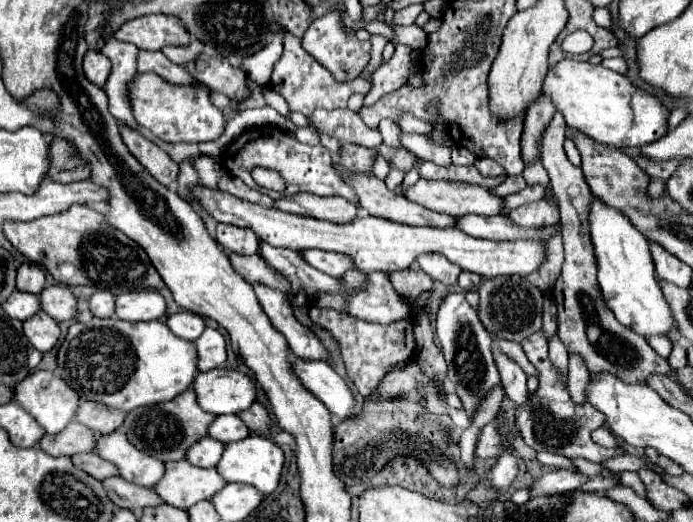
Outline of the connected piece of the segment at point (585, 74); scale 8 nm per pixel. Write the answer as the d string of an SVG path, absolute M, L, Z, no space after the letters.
M564 59L554 69L548 69L542 91L554 99L556 109L564 113L570 127L598 143L630 149L648 145L668 133L670 111L662 105L662 101L656 95L638 89L626 75L602 65Z

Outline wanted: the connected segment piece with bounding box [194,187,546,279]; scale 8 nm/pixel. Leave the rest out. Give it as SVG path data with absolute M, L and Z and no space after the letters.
M194 189L196 199L200 201L202 209L208 211L218 223L230 223L236 227L252 229L262 241L274 247L288 247L294 251L304 249L322 249L322 251L336 251L350 255L356 261L356 267L364 273L372 271L400 271L408 269L414 259L422 253L440 253L448 257L452 263L462 267L464 271L472 271L480 277L498 277L498 275L528 275L540 267L546 259L546 245L540 241L486 241L486 239L472 239L464 235L460 229L438 229L438 227L412 227L394 223L388 219L360 215L354 223L348 225L334 225L328 221L320 221L314 217L302 217L284 213L280 209L266 209L260 205L252 205L248 201L234 199L232 195L218 191L218 189Z

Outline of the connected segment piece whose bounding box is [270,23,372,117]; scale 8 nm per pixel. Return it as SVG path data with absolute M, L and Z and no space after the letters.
M272 23L272 33L278 33L278 31L284 33L284 53L274 65L270 85L276 93L280 93L286 99L286 103L290 105L290 111L298 111L298 113L310 117L316 109L326 109L326 111L344 109L352 93L366 95L370 91L370 87L372 87L370 81L361 77L344 83L336 81L330 75L330 71L326 71L325 67L316 63L316 59L312 59L312 55L308 55L308 51L302 49L300 39L296 35L286 31L282 25Z

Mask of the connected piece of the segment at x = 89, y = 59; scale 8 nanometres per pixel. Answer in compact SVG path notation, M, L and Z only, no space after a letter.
M88 51L84 57L84 75L98 87L104 87L110 75L112 63L100 51Z

